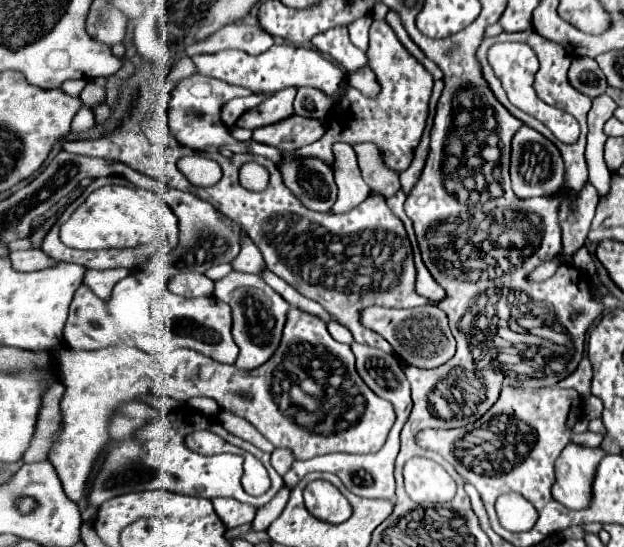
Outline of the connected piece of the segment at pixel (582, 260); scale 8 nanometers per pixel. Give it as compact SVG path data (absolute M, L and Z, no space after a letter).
M583 246L581 250L577 250L577 254L573 254L573 266L587 272L587 274L595 274L595 266L593 266L593 258L587 252L587 248Z

